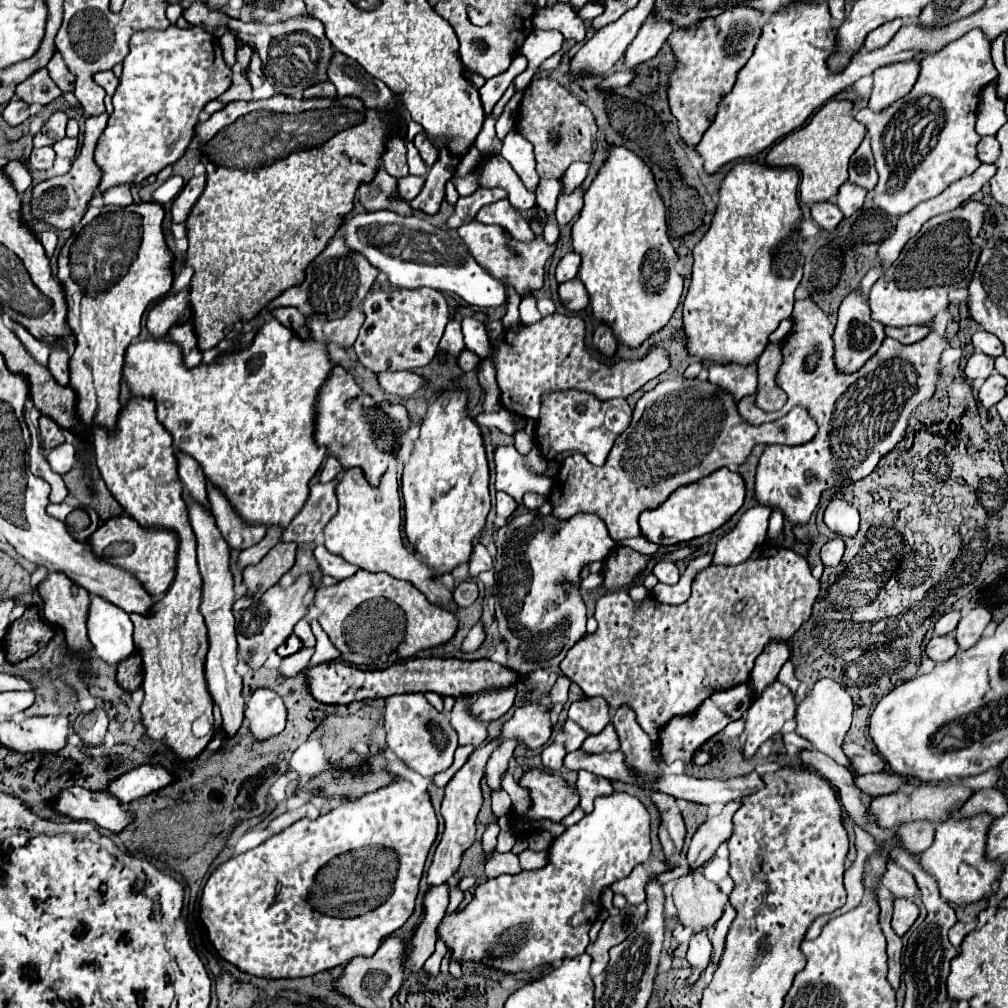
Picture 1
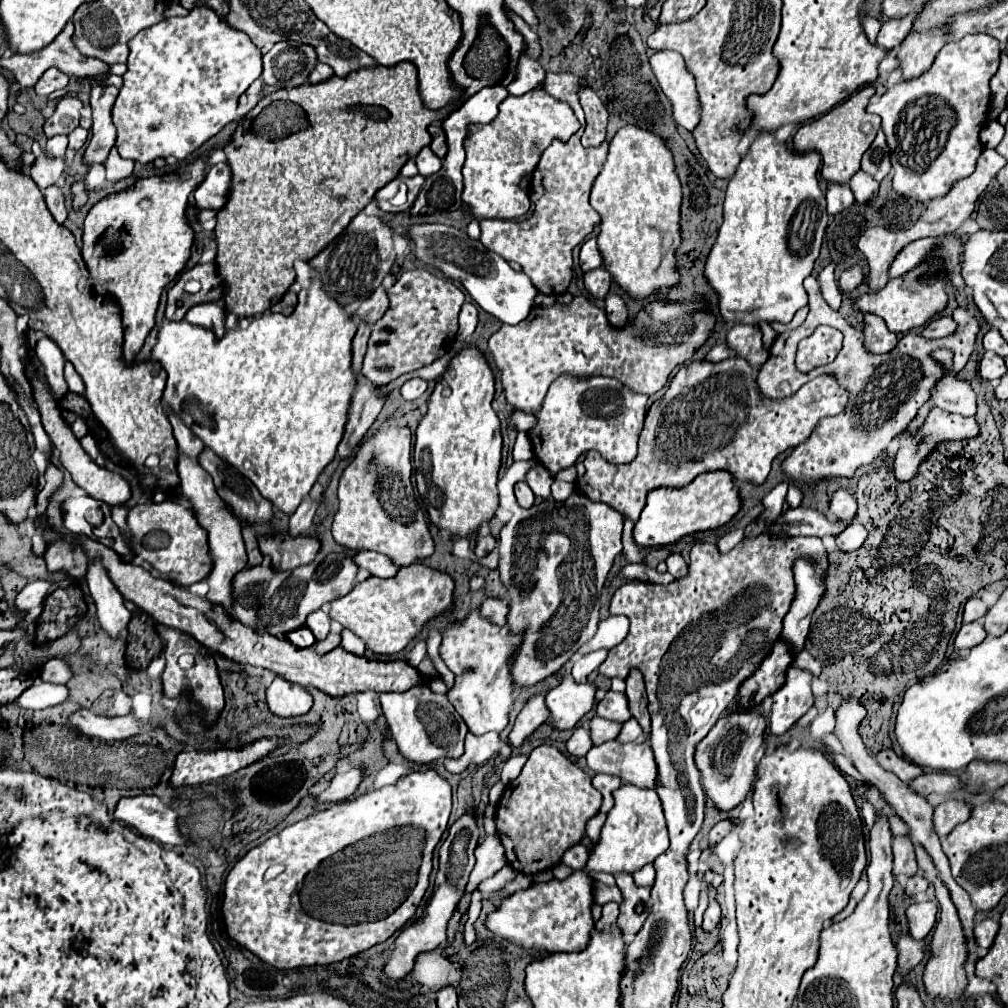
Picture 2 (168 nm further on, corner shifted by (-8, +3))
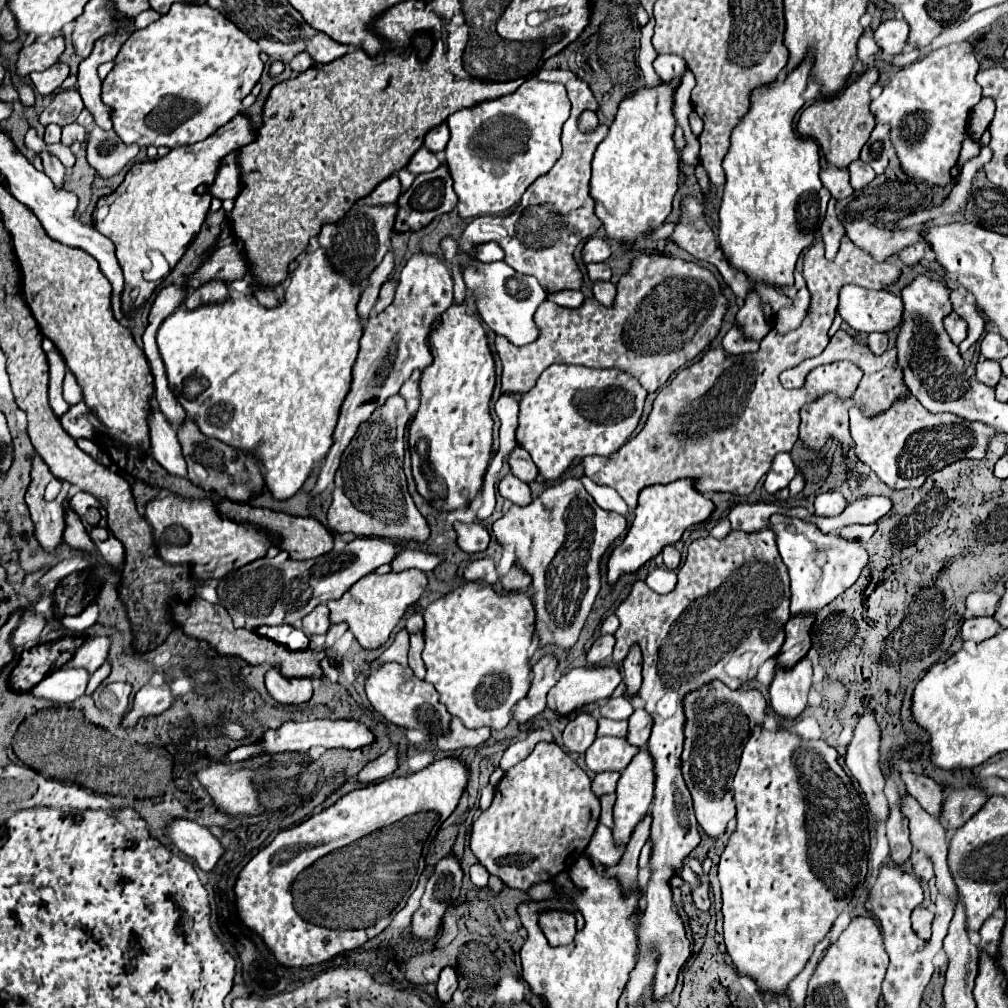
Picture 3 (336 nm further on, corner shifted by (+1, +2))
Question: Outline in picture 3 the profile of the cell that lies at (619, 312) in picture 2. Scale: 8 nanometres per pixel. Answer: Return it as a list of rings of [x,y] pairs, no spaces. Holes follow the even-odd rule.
[[[598,282],[592,288],[594,298],[602,304],[602,306],[612,306],[614,298],[616,298],[616,286],[612,282]]]

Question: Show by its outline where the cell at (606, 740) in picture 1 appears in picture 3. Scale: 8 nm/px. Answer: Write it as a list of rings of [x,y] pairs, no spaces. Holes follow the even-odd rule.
[[[634,710],[634,714],[628,718],[628,736],[626,740],[634,746],[646,746],[648,736],[652,730],[652,718],[646,714],[646,710]]]

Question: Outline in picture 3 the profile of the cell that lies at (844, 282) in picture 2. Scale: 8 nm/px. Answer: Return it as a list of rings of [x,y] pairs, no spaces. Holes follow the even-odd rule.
[[[848,236],[842,238],[840,250],[834,260],[824,258],[822,242],[810,246],[804,252],[804,278],[812,294],[812,304],[810,304],[810,312],[806,320],[796,330],[788,332],[786,336],[780,336],[776,334],[776,330],[770,330],[768,336],[760,342],[760,350],[754,354],[732,356],[732,354],[726,354],[722,348],[712,348],[702,356],[702,360],[694,362],[688,368],[682,368],[658,392],[654,400],[654,408],[646,420],[646,426],[628,444],[624,444],[612,458],[600,458],[600,456],[582,458],[584,474],[596,484],[614,488],[622,496],[622,500],[628,504],[630,510],[634,510],[638,492],[642,488],[652,486],[652,484],[668,484],[678,478],[694,478],[696,490],[700,490],[702,494],[730,492],[738,496],[748,496],[756,488],[758,480],[770,470],[774,456],[780,452],[788,452],[798,440],[798,424],[800,424],[802,406],[814,402],[816,398],[822,398],[824,394],[834,394],[838,400],[848,400],[852,398],[856,386],[863,377],[863,372],[855,364],[849,361],[838,361],[813,369],[802,388],[786,390],[780,386],[778,374],[798,366],[806,358],[818,356],[828,346],[828,340],[830,340],[828,328],[834,320],[838,294],[842,286],[856,284],[862,288],[880,290],[892,284],[898,276],[900,276],[900,264],[896,258],[882,262],[882,264],[872,262],[872,258],[868,258],[864,250],[854,246]]]

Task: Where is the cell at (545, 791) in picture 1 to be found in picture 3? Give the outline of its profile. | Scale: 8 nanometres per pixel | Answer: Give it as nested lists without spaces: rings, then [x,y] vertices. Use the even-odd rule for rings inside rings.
[[[538,742],[536,748],[530,752],[530,756],[528,756],[526,760],[518,762],[516,766],[512,766],[512,768],[504,774],[504,778],[500,780],[500,784],[498,784],[496,788],[498,788],[500,800],[492,800],[490,808],[488,808],[486,812],[482,812],[480,818],[474,822],[472,834],[470,834],[470,848],[472,848],[474,856],[478,858],[478,862],[480,862],[482,866],[486,866],[486,870],[488,870],[490,874],[502,878],[502,882],[504,882],[508,888],[528,890],[528,888],[530,888],[532,884],[536,884],[536,882],[548,882],[548,880],[552,880],[556,874],[568,870],[568,868],[576,862],[576,858],[580,858],[580,856],[584,854],[584,850],[586,850],[586,846],[588,846],[588,842],[590,842],[590,838],[592,838],[592,834],[594,834],[594,830],[596,830],[596,824],[598,824],[600,800],[592,794],[592,790],[590,790],[590,778],[586,776],[586,772],[584,772],[558,744],[554,744],[554,742]]]

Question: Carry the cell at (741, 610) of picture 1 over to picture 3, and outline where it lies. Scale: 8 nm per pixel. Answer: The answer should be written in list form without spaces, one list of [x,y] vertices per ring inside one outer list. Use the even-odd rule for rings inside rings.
[[[732,530],[724,540],[714,540],[712,536],[694,540],[688,546],[686,562],[678,568],[678,582],[676,588],[668,594],[656,594],[652,592],[642,580],[638,580],[630,594],[624,598],[624,602],[616,608],[616,616],[620,620],[620,628],[616,630],[614,638],[614,652],[612,662],[622,664],[628,656],[630,648],[634,644],[642,650],[642,688],[638,696],[644,700],[644,710],[652,716],[652,736],[648,740],[648,752],[654,762],[654,804],[652,804],[652,830],[650,830],[650,842],[652,842],[652,854],[650,854],[650,880],[646,886],[646,908],[644,916],[638,924],[638,958],[646,952],[646,948],[654,948],[658,952],[656,958],[656,974],[652,984],[652,996],[654,1000],[662,1000],[668,994],[672,994],[678,972],[684,966],[684,962],[690,958],[690,940],[686,938],[684,922],[678,912],[674,912],[674,900],[672,900],[672,888],[670,880],[676,876],[676,870],[684,866],[684,860],[688,854],[700,844],[698,834],[698,822],[694,816],[692,796],[684,784],[682,778],[682,744],[684,744],[684,696],[720,680],[728,688],[740,688],[744,682],[750,682],[756,678],[758,668],[772,658],[782,642],[784,642],[784,624],[788,622],[788,574],[784,570],[784,562],[776,548],[776,538],[768,538],[768,530],[760,532],[736,532]]]

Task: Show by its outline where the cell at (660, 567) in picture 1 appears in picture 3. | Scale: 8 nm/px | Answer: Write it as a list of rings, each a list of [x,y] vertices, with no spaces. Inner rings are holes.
[[[666,546],[662,550],[662,558],[664,558],[666,568],[670,568],[670,570],[676,570],[678,564],[680,564],[680,552],[674,546]]]

